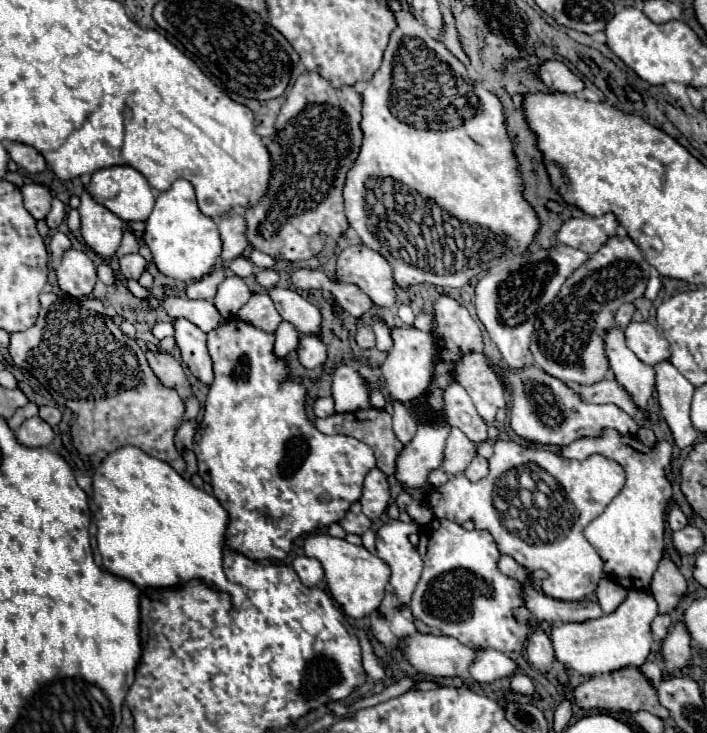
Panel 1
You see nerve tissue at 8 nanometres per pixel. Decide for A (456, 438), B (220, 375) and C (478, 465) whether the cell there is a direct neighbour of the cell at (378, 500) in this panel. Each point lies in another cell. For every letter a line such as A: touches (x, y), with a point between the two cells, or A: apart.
A: apart
B: touches (363, 481)
C: apart

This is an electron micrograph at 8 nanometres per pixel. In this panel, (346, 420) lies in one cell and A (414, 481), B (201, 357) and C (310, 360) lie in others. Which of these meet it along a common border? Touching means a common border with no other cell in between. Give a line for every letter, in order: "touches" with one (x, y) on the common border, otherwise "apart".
A: touches (395, 460)
B: apart
C: apart

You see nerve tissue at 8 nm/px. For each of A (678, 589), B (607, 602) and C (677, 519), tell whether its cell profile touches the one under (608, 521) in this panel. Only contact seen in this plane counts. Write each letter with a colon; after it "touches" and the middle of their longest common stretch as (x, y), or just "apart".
A: touches (655, 572)
B: touches (617, 582)
C: touches (666, 513)

